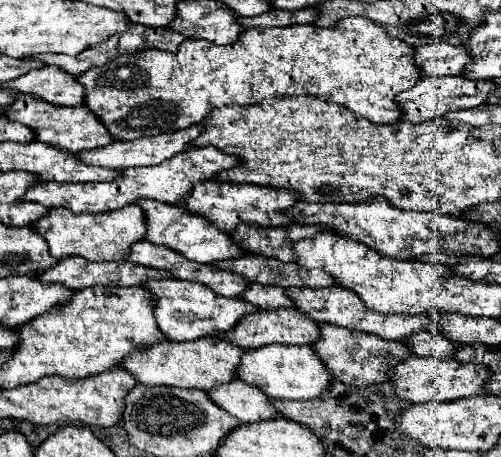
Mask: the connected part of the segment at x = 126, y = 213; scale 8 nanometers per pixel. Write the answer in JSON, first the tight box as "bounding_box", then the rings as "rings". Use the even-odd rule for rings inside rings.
{"bounding_box":[31,205,145,261],"rings":[[[129,205],[121,207],[117,211],[109,213],[73,213],[69,209],[49,209],[47,215],[37,219],[37,223],[31,225],[49,245],[49,251],[55,259],[63,257],[83,257],[91,261],[117,261],[125,259],[129,253],[129,247],[143,239],[145,235],[145,215],[141,207]]]}

